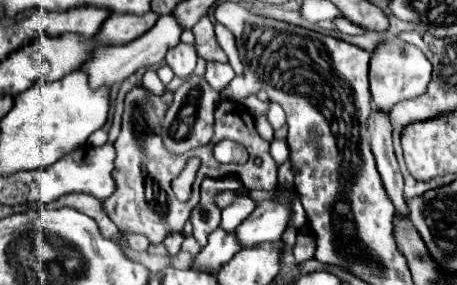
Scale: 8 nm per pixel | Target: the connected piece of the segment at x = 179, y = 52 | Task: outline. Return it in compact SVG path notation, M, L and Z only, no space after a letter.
M182 41L176 47L170 47L166 53L166 65L170 65L178 77L192 75L194 67L196 67L196 59L198 59L196 47L182 43Z

